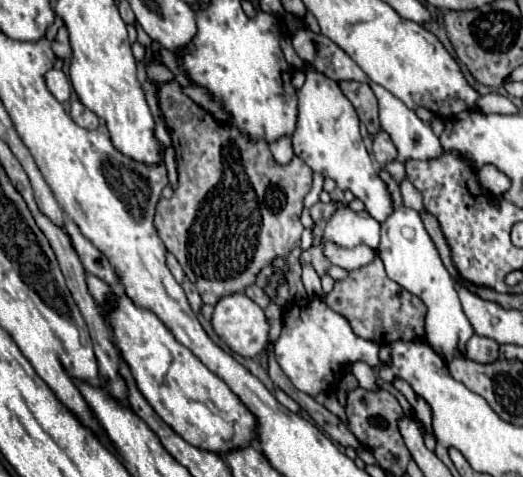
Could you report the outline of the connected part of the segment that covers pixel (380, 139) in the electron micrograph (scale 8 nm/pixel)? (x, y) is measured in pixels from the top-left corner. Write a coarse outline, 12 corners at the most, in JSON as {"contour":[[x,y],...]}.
{"contour":[[385,131],[373,137],[373,155],[379,165],[397,157],[397,149]]}

